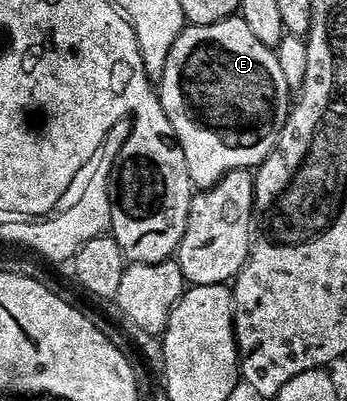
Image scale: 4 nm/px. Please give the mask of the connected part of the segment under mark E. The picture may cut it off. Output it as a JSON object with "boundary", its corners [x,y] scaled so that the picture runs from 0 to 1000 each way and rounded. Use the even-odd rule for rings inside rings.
{"boundary":[[[671,40],[628,50],[617,60],[533,62],[501,100],[501,110],[481,117],[476,135],[484,137],[473,145],[473,177],[461,185],[461,214],[455,204],[461,267],[473,272],[478,299],[490,299],[496,312],[496,344],[524,369],[524,379],[536,389],[536,419],[548,429],[548,449],[556,459],[608,459],[625,454],[651,429],[726,424],[746,414],[755,399],[767,399],[772,382],[795,364],[795,352],[824,309],[836,272],[836,217],[824,209],[824,190],[813,190],[813,170],[801,160],[793,122],[755,110],[755,100],[744,100],[744,90],[732,90],[732,80],[720,80],[720,67],[709,62],[703,45]]]}

